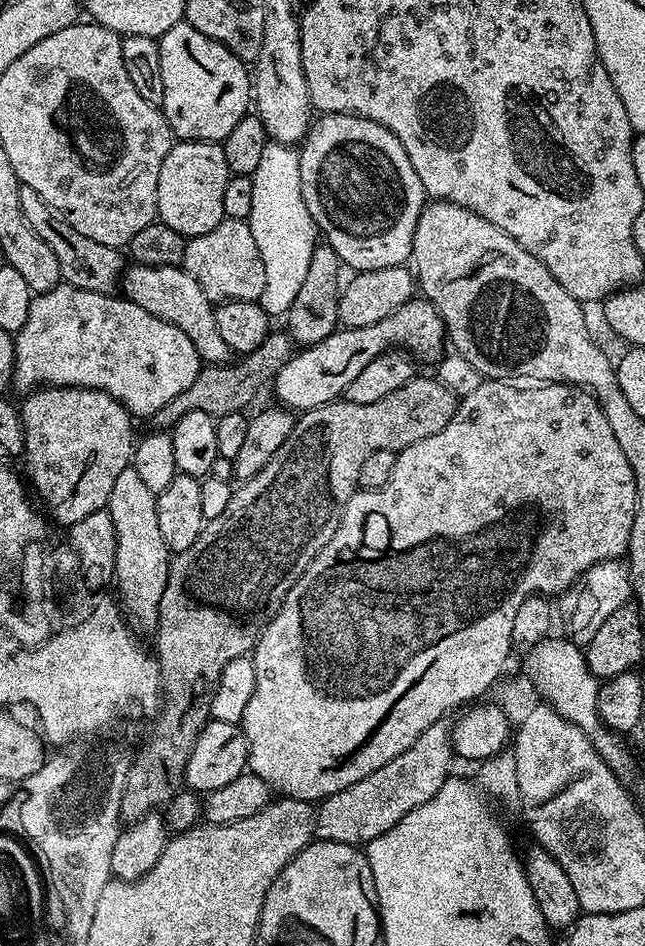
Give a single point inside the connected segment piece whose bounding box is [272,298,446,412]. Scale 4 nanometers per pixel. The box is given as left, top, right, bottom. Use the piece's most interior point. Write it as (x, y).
(318, 374)

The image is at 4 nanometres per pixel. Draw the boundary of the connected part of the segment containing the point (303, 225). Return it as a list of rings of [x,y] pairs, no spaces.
[[[269,142],[251,178],[254,203],[246,222],[266,266],[266,290],[262,290],[258,302],[269,317],[283,317],[306,278],[306,270],[310,270],[310,254],[314,254],[318,243],[316,223],[310,218],[310,210],[306,210],[306,198],[302,198],[299,151],[291,144]]]

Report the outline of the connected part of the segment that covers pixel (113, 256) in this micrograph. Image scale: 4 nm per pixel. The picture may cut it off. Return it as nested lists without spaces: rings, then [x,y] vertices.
[[[21,187],[20,193],[22,194],[22,214],[26,214],[26,222],[34,230],[34,234],[38,234],[38,238],[42,238],[46,246],[50,246],[54,258],[58,258],[61,281],[82,290],[111,293],[112,283],[115,280],[117,283],[118,274],[125,271],[125,253],[118,248],[102,246],[102,242],[94,242],[94,238],[86,238],[86,234],[78,234],[78,230],[74,230],[70,222],[66,222],[59,214],[53,212],[42,198],[42,194],[38,194],[38,190]]]

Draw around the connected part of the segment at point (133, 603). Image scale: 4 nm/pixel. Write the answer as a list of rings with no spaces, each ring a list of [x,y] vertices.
[[[130,466],[126,470],[122,470],[122,474],[118,474],[118,478],[114,478],[114,490],[110,490],[110,498],[108,499],[106,510],[114,522],[114,530],[116,531],[114,588],[120,591],[120,596],[118,595],[119,603],[122,605],[123,611],[133,621],[136,619],[142,627],[148,628],[148,630],[155,629],[158,622],[158,614],[160,613],[162,593],[166,590],[170,563],[170,553],[166,546],[166,541],[162,539],[162,530],[158,530],[156,493],[142,483],[142,478],[138,478],[138,474]]]

